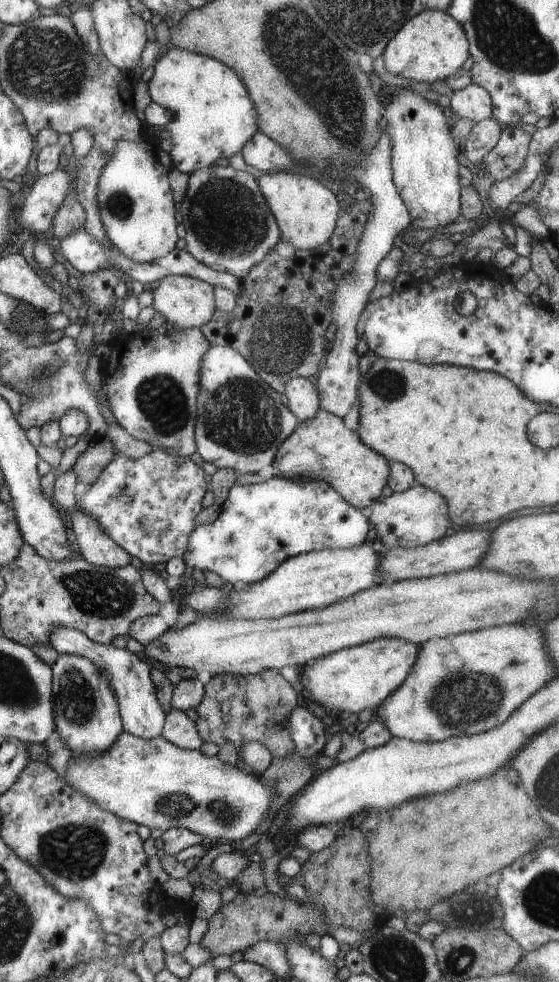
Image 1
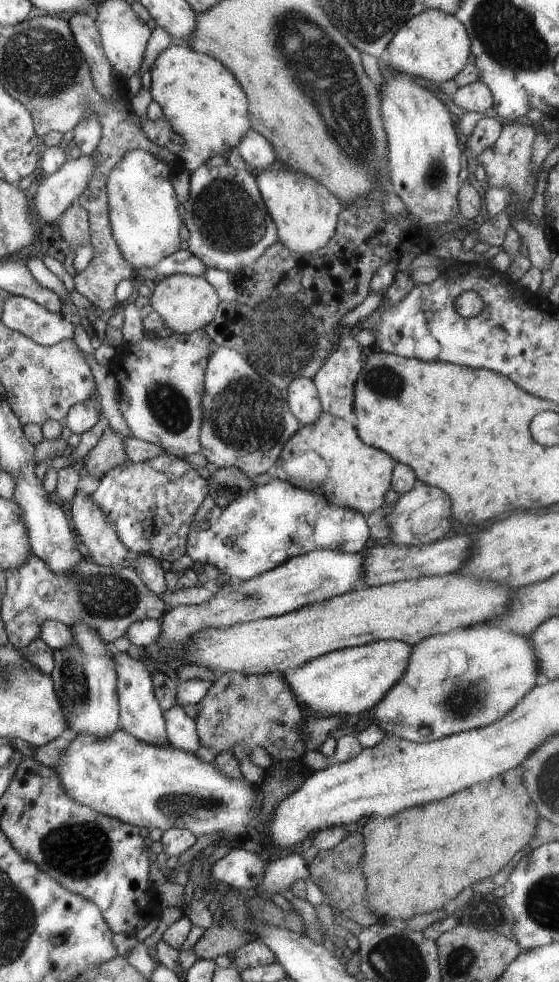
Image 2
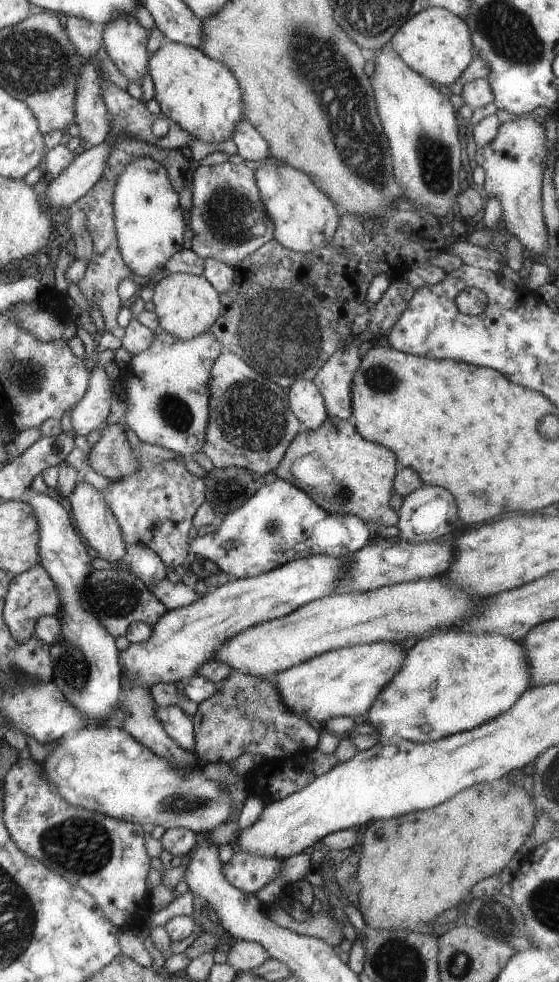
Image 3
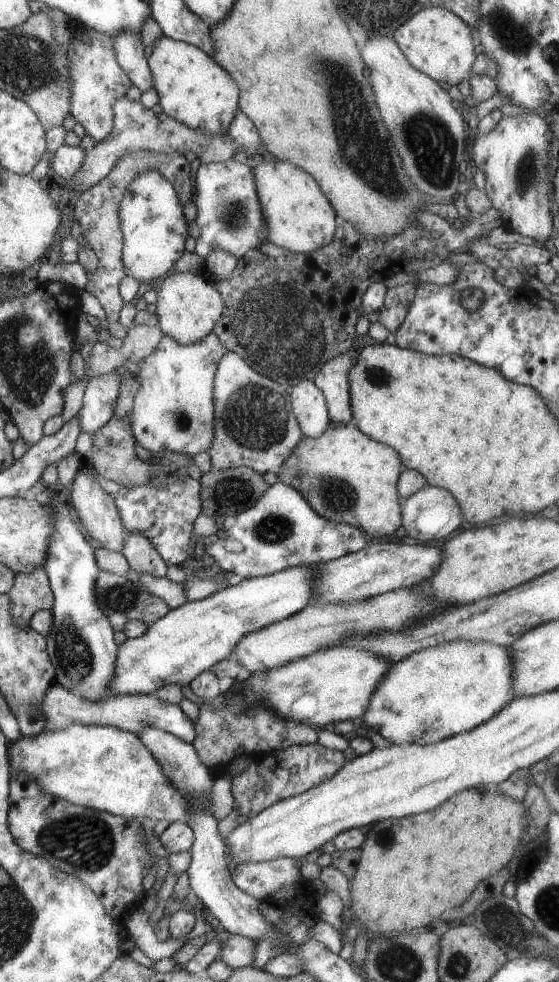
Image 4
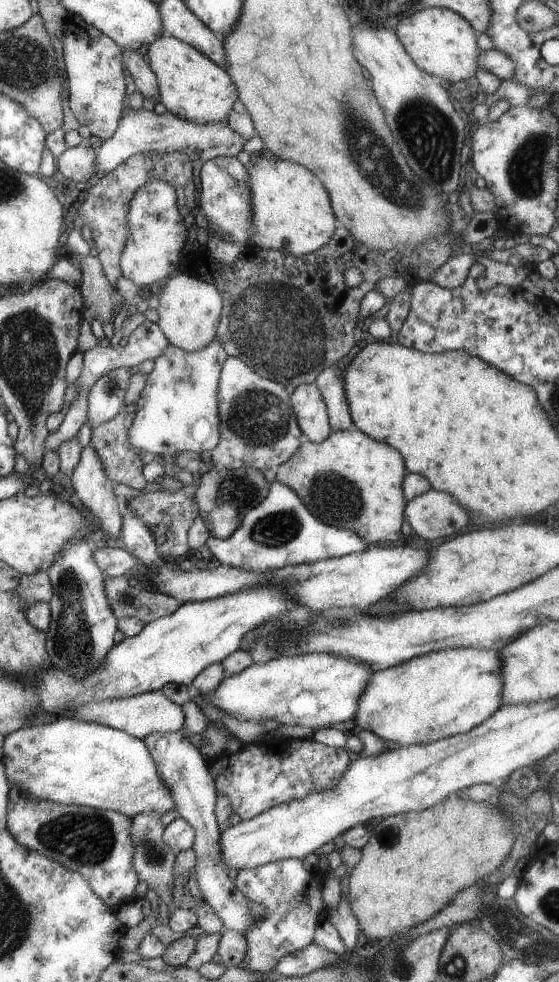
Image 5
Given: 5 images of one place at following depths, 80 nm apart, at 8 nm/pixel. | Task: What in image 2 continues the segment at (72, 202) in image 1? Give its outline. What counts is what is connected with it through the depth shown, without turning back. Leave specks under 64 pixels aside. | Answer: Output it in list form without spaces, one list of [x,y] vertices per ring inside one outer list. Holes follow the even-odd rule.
[[[73,202],[60,214],[58,219],[57,226],[60,236],[65,242],[68,242],[71,248],[89,242],[88,214],[86,210]]]

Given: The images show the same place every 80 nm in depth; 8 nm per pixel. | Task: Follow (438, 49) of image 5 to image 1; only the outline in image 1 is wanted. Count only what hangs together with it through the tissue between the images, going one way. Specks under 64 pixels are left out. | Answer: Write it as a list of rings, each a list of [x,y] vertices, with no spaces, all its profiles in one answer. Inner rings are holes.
[[[425,9],[406,20],[401,28],[389,40],[382,50],[381,56],[385,68],[391,74],[399,74],[403,78],[432,83],[434,80],[444,81],[451,76],[468,57],[468,40],[463,27],[445,11]]]

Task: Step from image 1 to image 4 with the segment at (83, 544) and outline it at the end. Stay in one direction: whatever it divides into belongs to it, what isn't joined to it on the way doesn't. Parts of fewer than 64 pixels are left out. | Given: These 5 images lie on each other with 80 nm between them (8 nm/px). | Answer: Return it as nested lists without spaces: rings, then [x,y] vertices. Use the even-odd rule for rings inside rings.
[[[85,459],[81,461],[83,467],[76,470],[76,475],[73,477],[70,484],[71,492],[69,494],[71,504],[81,520],[84,530],[87,532],[89,539],[99,542],[101,547],[110,551],[120,551],[125,539],[125,528],[122,520],[119,518],[117,509],[114,507],[114,502],[111,495],[108,495],[101,489],[99,481],[93,476],[93,468],[89,466],[89,462]]]

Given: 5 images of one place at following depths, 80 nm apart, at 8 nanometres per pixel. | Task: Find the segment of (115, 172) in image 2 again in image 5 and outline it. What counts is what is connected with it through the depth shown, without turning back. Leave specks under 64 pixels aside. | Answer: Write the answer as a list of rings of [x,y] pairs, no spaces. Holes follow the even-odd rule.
[[[163,181],[146,182],[134,193],[126,217],[128,235],[119,263],[122,276],[138,287],[147,287],[179,268],[179,263],[184,258],[181,252],[187,229],[176,207],[174,188]]]

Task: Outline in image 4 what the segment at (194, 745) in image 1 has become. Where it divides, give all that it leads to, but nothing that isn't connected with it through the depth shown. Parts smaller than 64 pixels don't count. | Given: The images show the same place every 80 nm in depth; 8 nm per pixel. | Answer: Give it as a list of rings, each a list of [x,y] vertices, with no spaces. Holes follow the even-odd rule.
[[[53,683],[47,688],[45,696],[41,696],[41,708],[39,718],[43,718],[40,723],[40,732],[57,732],[69,726],[85,725],[100,727],[115,727],[134,735],[143,730],[143,726],[153,726],[163,732],[172,734],[187,744],[192,744],[194,739],[194,728],[191,720],[179,709],[179,705],[170,704],[166,701],[159,701],[155,693],[140,695],[113,695],[107,700],[97,700],[97,702],[87,702],[81,700],[75,694],[67,692],[64,688]]]

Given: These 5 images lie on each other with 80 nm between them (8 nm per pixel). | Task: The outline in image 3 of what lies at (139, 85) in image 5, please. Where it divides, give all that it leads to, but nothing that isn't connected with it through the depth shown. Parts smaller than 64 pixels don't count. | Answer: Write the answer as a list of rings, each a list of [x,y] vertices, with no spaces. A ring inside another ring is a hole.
[[[121,14],[102,25],[101,38],[107,58],[129,82],[141,83],[148,73],[149,53],[146,50],[151,36],[131,14]]]

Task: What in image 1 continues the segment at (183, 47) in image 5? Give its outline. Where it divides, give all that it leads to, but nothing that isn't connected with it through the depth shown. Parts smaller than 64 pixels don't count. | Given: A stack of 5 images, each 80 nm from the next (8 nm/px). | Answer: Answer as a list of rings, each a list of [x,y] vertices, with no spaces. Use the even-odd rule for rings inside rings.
[[[168,46],[167,51],[153,65],[153,74],[147,82],[147,92],[151,101],[172,112],[169,121],[163,125],[170,136],[171,150],[168,155],[174,168],[188,176],[197,169],[214,164],[218,158],[227,159],[239,152],[249,137],[258,130],[253,103],[240,78],[214,58]]]

